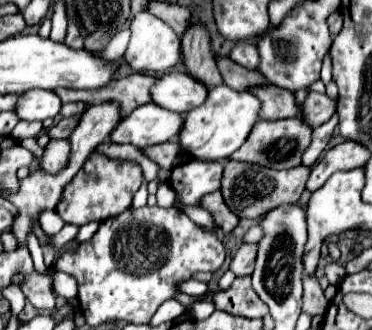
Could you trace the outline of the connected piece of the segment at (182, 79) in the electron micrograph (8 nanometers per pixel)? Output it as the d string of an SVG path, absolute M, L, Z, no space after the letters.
M170 71L162 75L152 87L152 101L176 113L186 113L192 107L200 107L206 97L208 89L204 87L204 83L180 71Z

